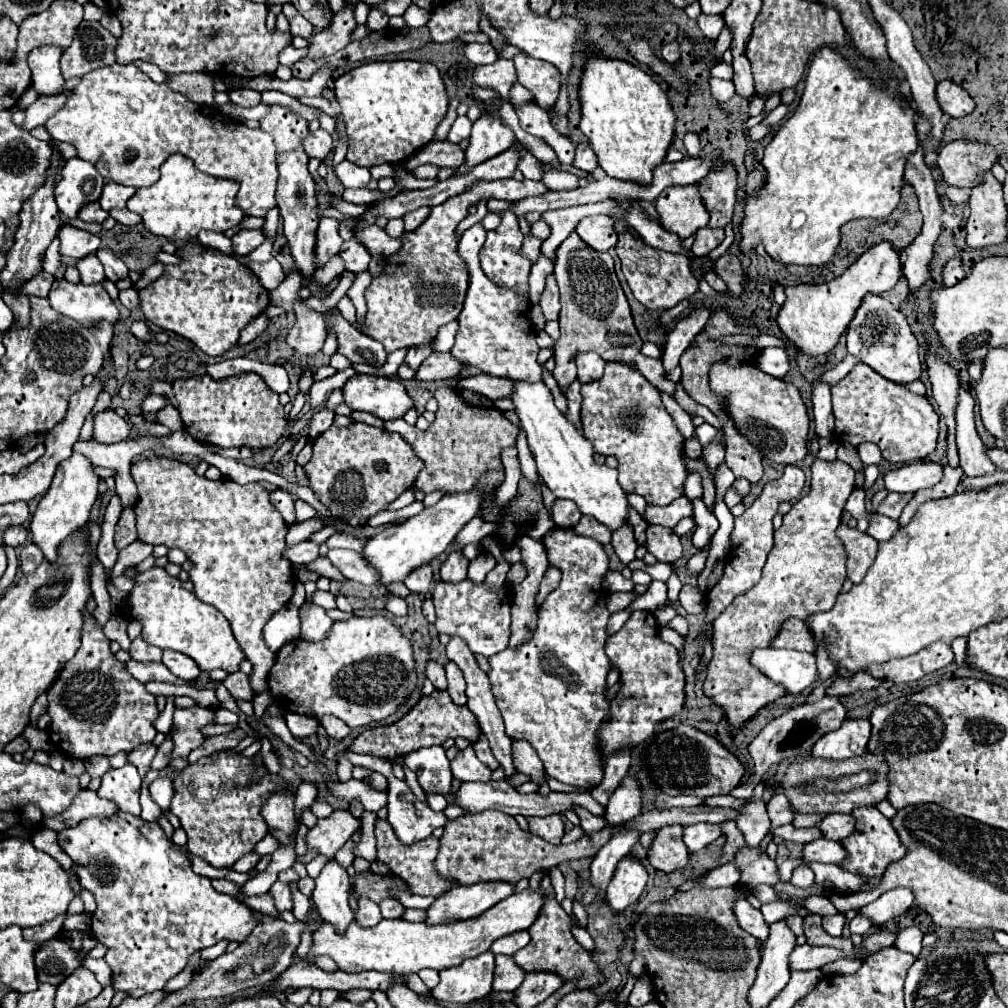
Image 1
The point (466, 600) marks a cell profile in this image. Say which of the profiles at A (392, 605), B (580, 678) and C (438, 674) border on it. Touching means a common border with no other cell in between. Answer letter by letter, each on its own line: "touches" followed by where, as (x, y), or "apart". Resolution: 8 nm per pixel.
A: apart
B: touches (497, 652)
C: apart

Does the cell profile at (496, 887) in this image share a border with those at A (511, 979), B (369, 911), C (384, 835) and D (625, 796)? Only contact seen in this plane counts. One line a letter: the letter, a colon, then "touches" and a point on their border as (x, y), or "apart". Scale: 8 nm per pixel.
A: apart
B: apart
C: touches (442, 893)
D: apart

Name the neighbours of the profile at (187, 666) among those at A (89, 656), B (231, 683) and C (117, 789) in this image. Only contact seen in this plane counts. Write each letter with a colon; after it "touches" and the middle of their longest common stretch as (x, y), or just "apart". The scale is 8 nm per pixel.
A: apart
B: apart
C: apart

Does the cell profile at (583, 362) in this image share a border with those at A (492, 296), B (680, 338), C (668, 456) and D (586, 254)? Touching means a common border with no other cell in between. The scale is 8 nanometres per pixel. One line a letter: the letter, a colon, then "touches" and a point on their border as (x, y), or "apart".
A: apart
B: apart
C: touches (597, 378)
D: touches (587, 352)

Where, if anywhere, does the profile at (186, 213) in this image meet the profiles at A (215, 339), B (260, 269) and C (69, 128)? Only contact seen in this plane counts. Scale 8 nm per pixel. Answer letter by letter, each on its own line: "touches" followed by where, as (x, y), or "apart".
A: touches (187, 244)
B: apart
C: touches (202, 172)

